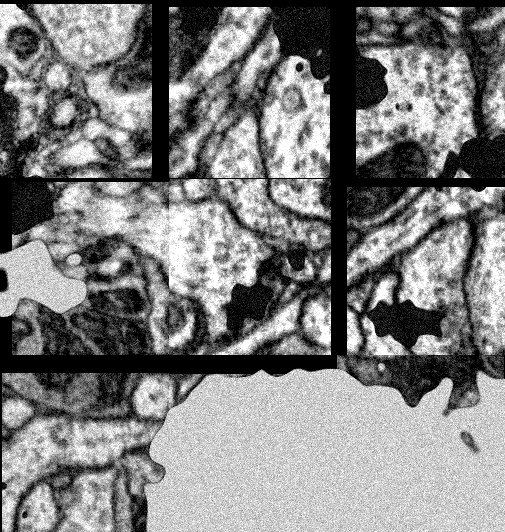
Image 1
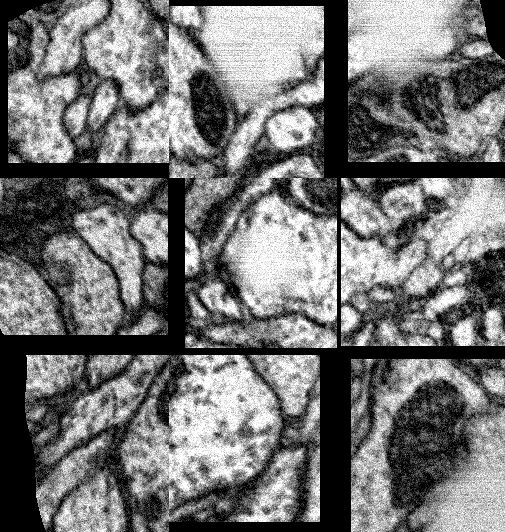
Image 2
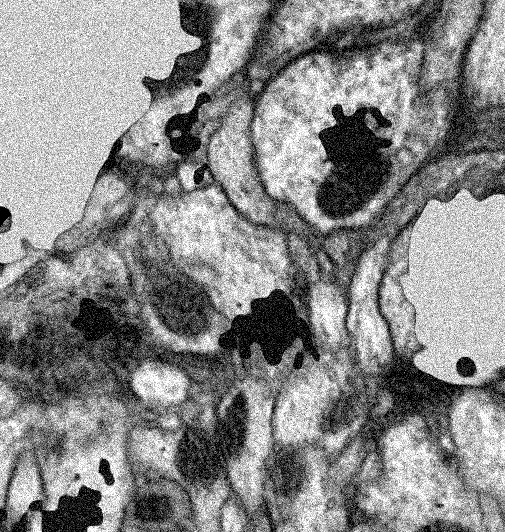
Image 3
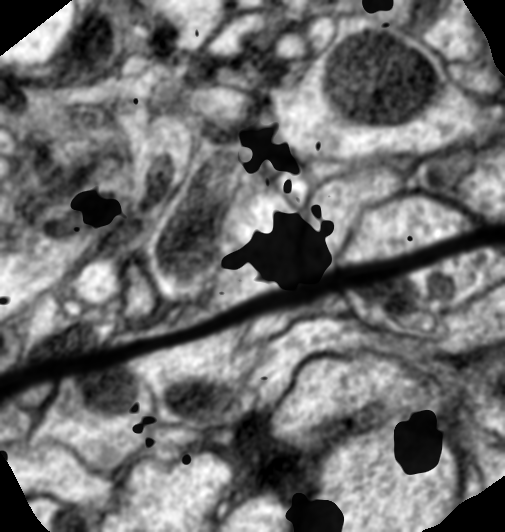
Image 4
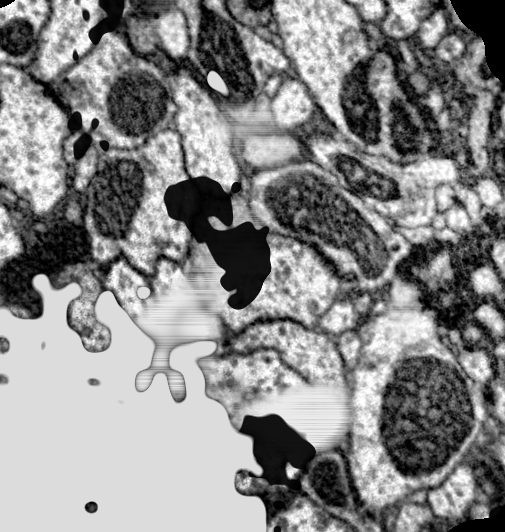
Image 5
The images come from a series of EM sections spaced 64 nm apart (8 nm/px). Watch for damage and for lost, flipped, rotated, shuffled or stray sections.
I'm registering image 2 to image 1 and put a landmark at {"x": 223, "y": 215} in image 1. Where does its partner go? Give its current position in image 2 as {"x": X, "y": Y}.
{"x": 319, "y": 311}

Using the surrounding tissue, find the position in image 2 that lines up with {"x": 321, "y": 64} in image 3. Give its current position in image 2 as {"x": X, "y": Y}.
{"x": 227, "y": 476}

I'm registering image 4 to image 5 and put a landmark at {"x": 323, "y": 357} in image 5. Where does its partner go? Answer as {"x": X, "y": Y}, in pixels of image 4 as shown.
{"x": 330, "y": 197}

